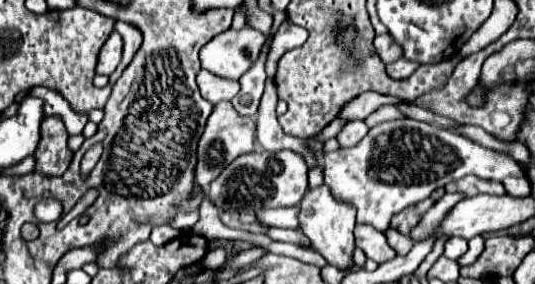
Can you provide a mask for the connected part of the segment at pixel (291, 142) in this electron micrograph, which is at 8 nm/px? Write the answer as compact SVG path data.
M269 77L267 85L265 85L265 93L261 97L261 109L259 109L259 117L257 117L257 141L261 143L261 147L265 151L281 151L281 149L289 149L289 151L297 151L305 157L309 167L317 165L317 159L313 157L313 153L309 151L309 147L305 145L303 139L295 139L283 133L279 121L277 121L277 103L279 103L279 95L277 95L277 87L275 81Z

